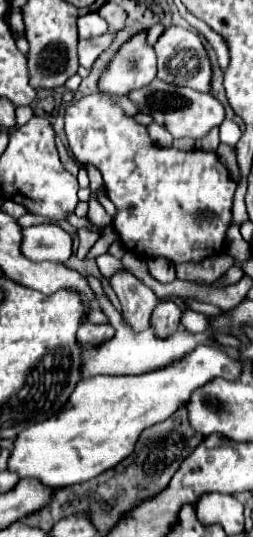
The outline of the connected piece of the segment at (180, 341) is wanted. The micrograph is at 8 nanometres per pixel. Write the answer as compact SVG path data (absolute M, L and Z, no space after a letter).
M88 276L87 280L96 296L95 301L98 308L109 317L109 323L115 327L115 337L111 341L105 341L99 349L83 351L83 377L147 373L151 369L159 369L163 365L169 365L171 361L177 361L179 357L185 357L187 353L191 353L191 349L195 349L201 343L213 343L213 337L209 333L197 333L195 335L195 333L189 333L189 331L177 331L167 341L159 341L159 337L155 337L151 333L151 329L147 329L143 333L131 333L131 329L127 329L127 325L123 325L119 311L113 307L113 304L105 295L100 280L94 276Z

